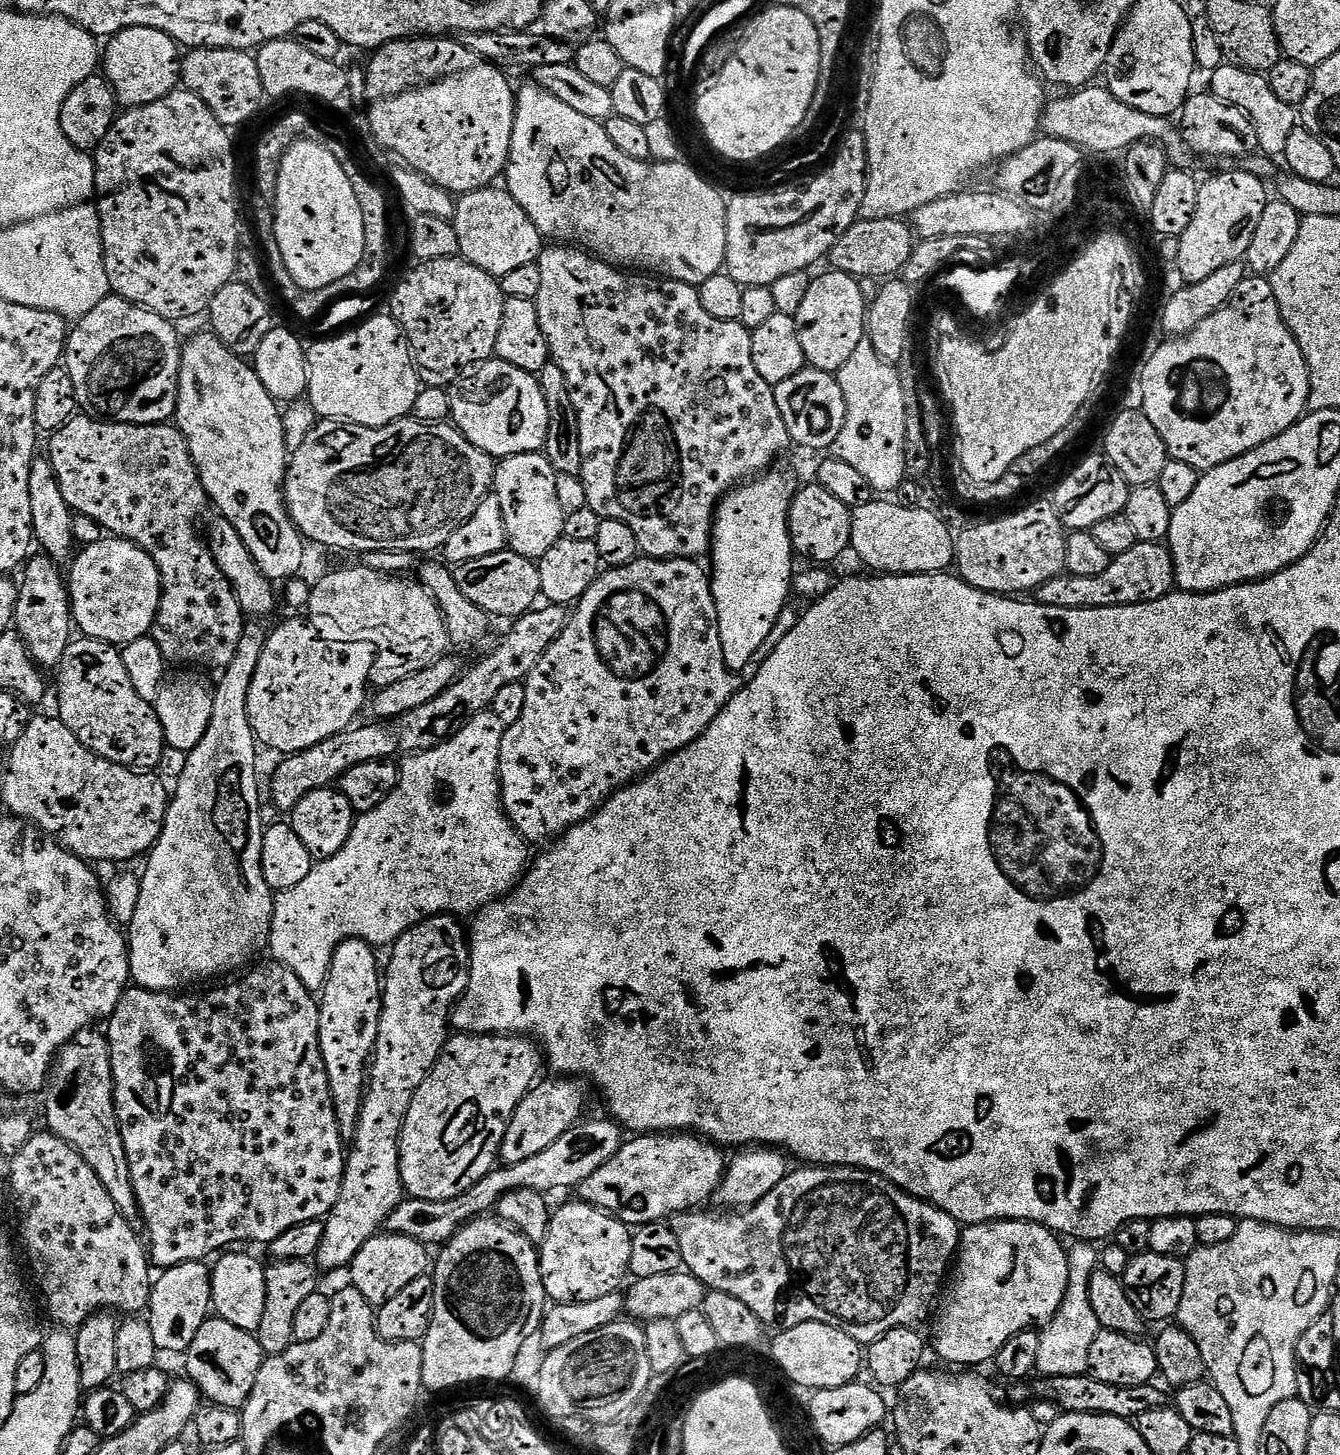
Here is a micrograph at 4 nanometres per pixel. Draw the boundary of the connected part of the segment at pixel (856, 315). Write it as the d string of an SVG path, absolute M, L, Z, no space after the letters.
M827 271L817 280L816 277L809 279L802 306L798 306L796 311L796 329L807 367L836 374L842 366L846 366L850 354L865 341L866 295L860 289L862 284L857 277L845 272Z

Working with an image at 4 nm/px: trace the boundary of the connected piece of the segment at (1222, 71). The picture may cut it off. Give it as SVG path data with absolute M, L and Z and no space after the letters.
M1226 62L1211 72L1210 80L1212 80L1211 95L1242 110L1242 114L1248 119L1254 140L1256 136L1256 144L1260 147L1257 149L1269 158L1283 157L1286 141L1290 139L1290 130L1298 126L1298 112L1293 105L1281 102L1274 95L1274 90L1270 90L1267 75L1251 72L1236 64Z

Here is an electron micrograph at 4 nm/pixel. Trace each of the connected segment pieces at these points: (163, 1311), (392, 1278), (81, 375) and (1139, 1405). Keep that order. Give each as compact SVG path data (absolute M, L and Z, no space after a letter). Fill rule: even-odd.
M195 1260L182 1262L173 1268L163 1269L152 1284L152 1297L148 1300L146 1319L154 1330L154 1346L161 1352L187 1353L194 1334L210 1318L213 1311L211 1298L212 1269L207 1263Z
M385 1231L383 1235L369 1235L368 1241L362 1246L362 1250L358 1250L350 1265L351 1287L356 1288L358 1294L362 1294L362 1298L366 1298L366 1302L373 1306L390 1302L394 1294L401 1292L405 1286L410 1286L414 1278L425 1275L430 1268L429 1249L422 1242L389 1231Z
M109 294L90 314L75 321L76 328L67 333L66 347L62 357L63 367L68 369L70 382L74 382L77 405L93 418L107 418L117 424L167 424L176 414L176 390L180 386L180 354L182 340L176 337L177 325L173 321L154 314L149 308L140 308L123 300L121 296ZM111 358L112 372L116 377L112 384L116 388L104 388L108 380L104 377L104 363Z
M1090 1375L1074 1377L1050 1377L1036 1378L1031 1381L1032 1388L1028 1382L1016 1382L1011 1385L1007 1399L1013 1405L1024 1406L1029 1402L1032 1392L1040 1400L1053 1400L1060 1407L1059 1411L1071 1414L1094 1414L1095 1416L1117 1416L1126 1421L1131 1421L1138 1414L1144 1414L1146 1410L1165 1407L1166 1400L1162 1393L1156 1389L1155 1383L1143 1384L1142 1386L1110 1386L1110 1382L1098 1382L1098 1378Z

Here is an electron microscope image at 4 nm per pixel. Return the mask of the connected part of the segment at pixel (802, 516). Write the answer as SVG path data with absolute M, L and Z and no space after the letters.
M809 482L792 497L788 510L788 534L792 539L792 551L797 557L805 556L816 566L831 565L831 560L838 559L844 551L847 553L852 543L851 511L842 506L834 494L826 494L820 484Z

